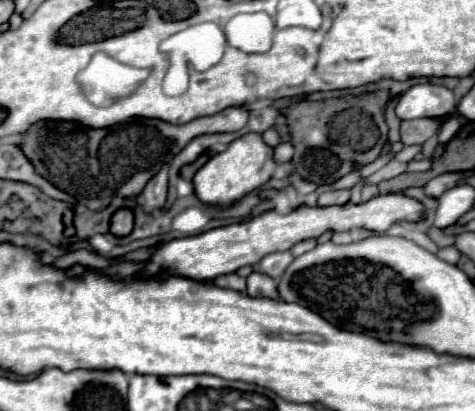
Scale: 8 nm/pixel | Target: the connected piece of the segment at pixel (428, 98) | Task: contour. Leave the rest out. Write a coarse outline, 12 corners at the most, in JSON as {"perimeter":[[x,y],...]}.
{"perimeter":[[424,83],[396,105],[400,119],[442,117],[456,111],[454,93]]}

